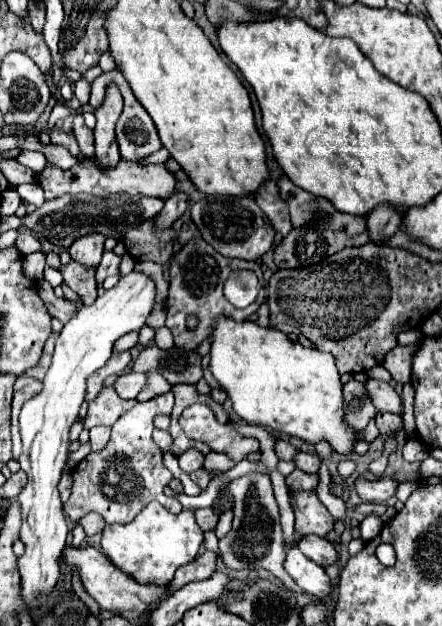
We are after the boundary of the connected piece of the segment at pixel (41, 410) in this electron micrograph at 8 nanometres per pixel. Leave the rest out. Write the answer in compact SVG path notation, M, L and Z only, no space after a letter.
M133 272L121 276L115 288L105 290L91 306L81 306L75 318L71 318L55 346L53 364L43 378L43 390L23 404L19 414L19 428L23 440L23 452L19 458L21 470L27 472L29 482L17 496L21 502L21 540L25 542L25 554L17 560L21 572L21 594L29 608L43 606L47 594L59 580L59 560L67 540L67 522L63 516L63 504L59 500L57 482L69 454L69 428L79 414L85 400L85 378L99 370L111 356L113 342L127 332L141 330L155 304L155 282L147 274Z

